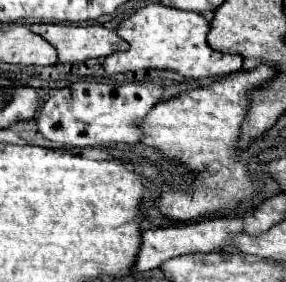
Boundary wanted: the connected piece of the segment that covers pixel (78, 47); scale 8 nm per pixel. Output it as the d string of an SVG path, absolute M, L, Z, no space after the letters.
M32 24L32 32L46 38L58 50L58 62L84 62L88 58L110 56L118 50L128 50L126 42L106 26L72 26L72 24Z

